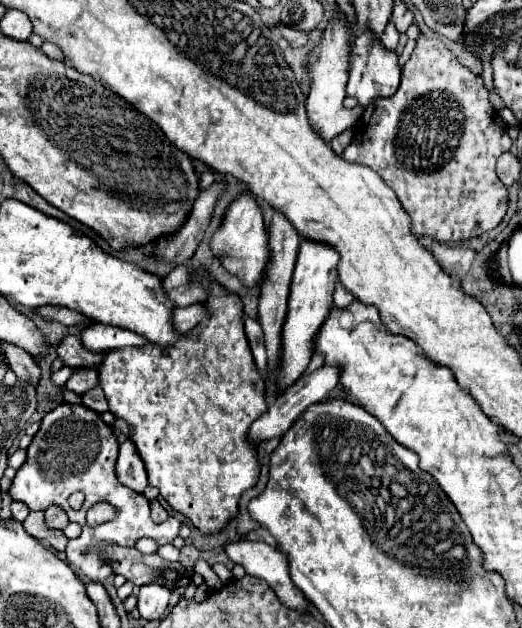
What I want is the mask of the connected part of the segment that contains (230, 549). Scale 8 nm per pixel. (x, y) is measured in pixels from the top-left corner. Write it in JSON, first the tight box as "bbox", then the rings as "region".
{"bbox":[225,540,307,612],"region":[[[239,540],[225,544],[225,552],[235,564],[241,564],[247,574],[265,580],[285,606],[299,608],[301,612],[307,610],[303,592],[297,590],[297,586],[289,578],[287,556],[279,548],[265,542]]]}

